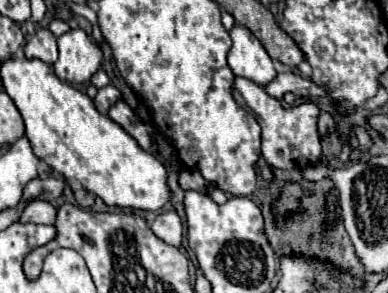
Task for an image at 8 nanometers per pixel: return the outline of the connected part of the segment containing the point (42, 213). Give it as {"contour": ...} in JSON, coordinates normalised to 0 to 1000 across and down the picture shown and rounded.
{"contour":[[[77,689],[62,724],[57,724],[57,744],[52,758],[67,765],[67,758],[88,758],[88,765],[139,765],[144,751],[144,710],[129,696],[129,689]]]}

